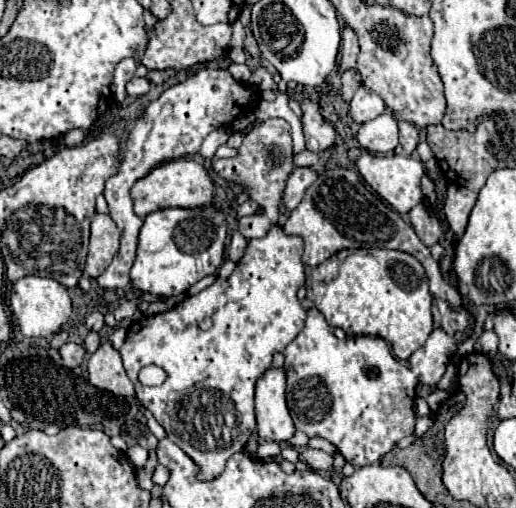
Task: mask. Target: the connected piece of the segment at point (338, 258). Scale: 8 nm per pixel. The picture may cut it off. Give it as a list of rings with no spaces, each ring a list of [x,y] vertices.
[[[357,248],[357,250],[341,250],[321,262],[311,272],[311,292],[317,310],[325,316],[329,326],[341,328],[347,334],[367,334],[379,336],[391,344],[393,354],[399,360],[407,360],[417,348],[425,344],[433,330],[431,320],[431,304],[433,296],[429,292],[427,276],[417,258],[399,250],[381,250],[381,248]]]

